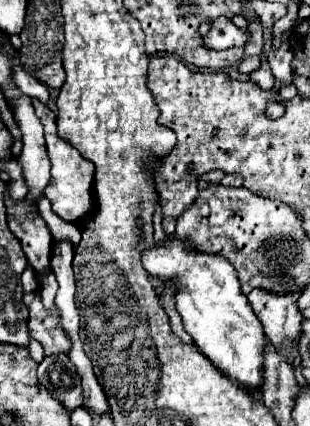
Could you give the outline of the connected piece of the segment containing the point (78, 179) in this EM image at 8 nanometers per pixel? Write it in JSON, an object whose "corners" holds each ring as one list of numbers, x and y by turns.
{"corners":[[32,100,32,106,34,106,36,116,40,118,40,122,44,126,46,152,48,152,48,158,50,158,50,182,44,188,44,196,50,200,56,216,60,216,66,222,76,222,76,220,88,216,94,208,94,196,92,196,94,164,90,164,86,158,82,158,80,152,76,148,72,148,70,142,62,140,56,134,56,116,46,104,42,104,40,100]]}

